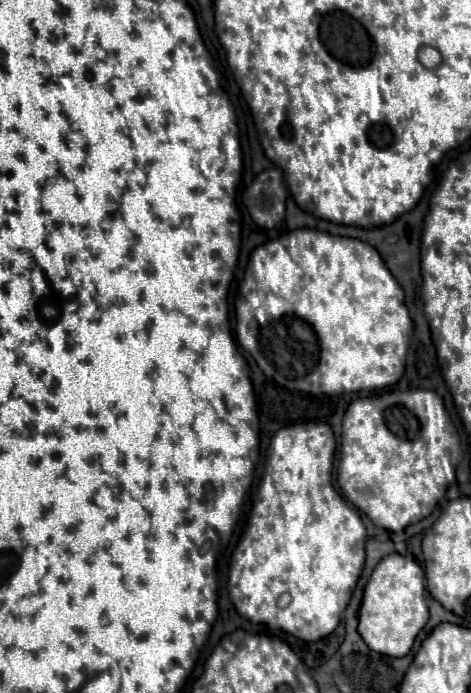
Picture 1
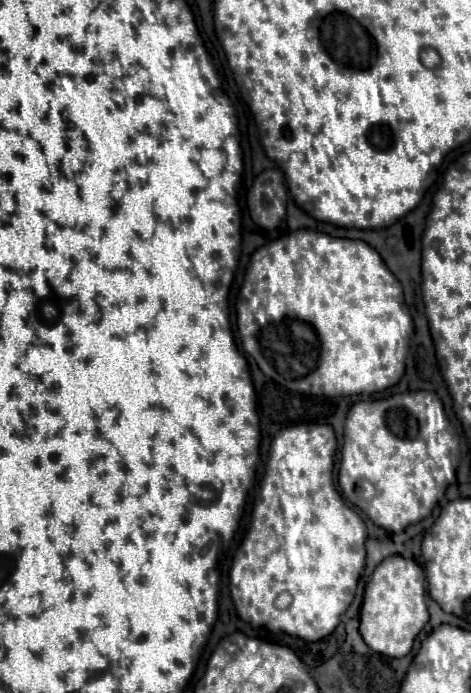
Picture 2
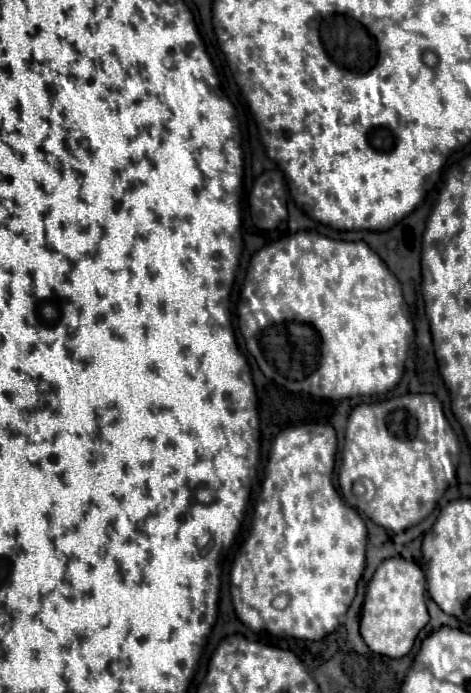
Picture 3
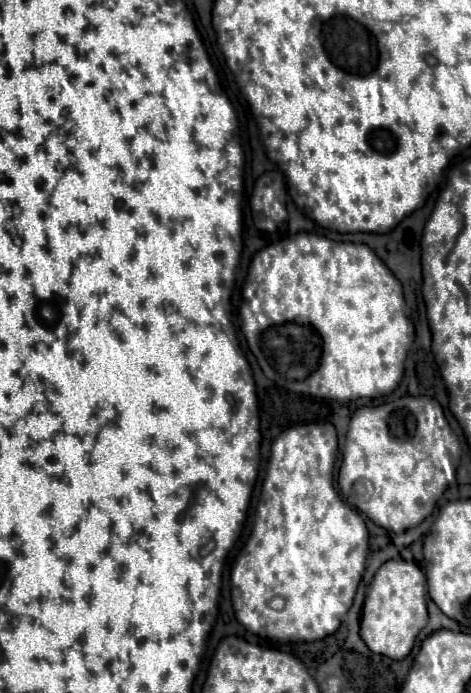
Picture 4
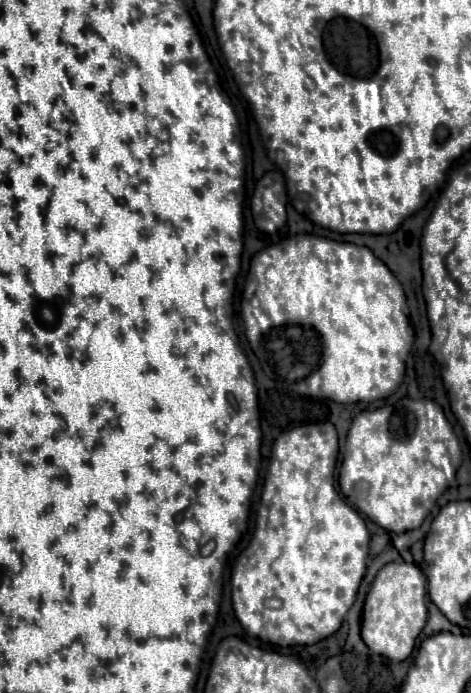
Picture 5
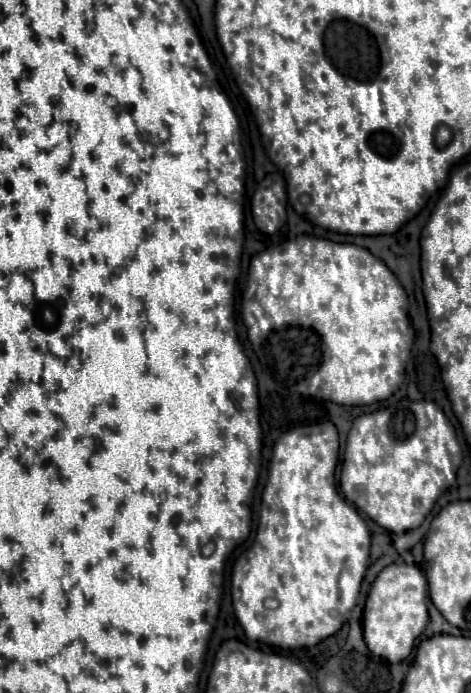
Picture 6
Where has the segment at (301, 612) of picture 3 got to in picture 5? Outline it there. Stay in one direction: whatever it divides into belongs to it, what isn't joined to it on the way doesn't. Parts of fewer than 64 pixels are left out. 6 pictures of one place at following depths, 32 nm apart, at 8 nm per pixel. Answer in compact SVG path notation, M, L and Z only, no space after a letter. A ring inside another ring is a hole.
M330 421L299 425L282 433L272 446L267 478L250 546L232 570L232 604L244 630L278 647L308 646L334 634L352 608L366 572L370 534L362 516L348 506L334 488L338 434Z

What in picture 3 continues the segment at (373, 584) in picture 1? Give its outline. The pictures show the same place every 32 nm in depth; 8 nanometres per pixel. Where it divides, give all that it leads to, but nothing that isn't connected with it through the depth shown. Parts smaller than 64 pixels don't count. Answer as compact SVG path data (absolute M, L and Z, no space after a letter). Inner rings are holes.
M388 558L384 560L374 578L368 584L368 592L362 606L360 618L360 634L372 652L392 658L406 656L418 632L428 624L426 610L426 578L416 562L408 562L404 558Z

